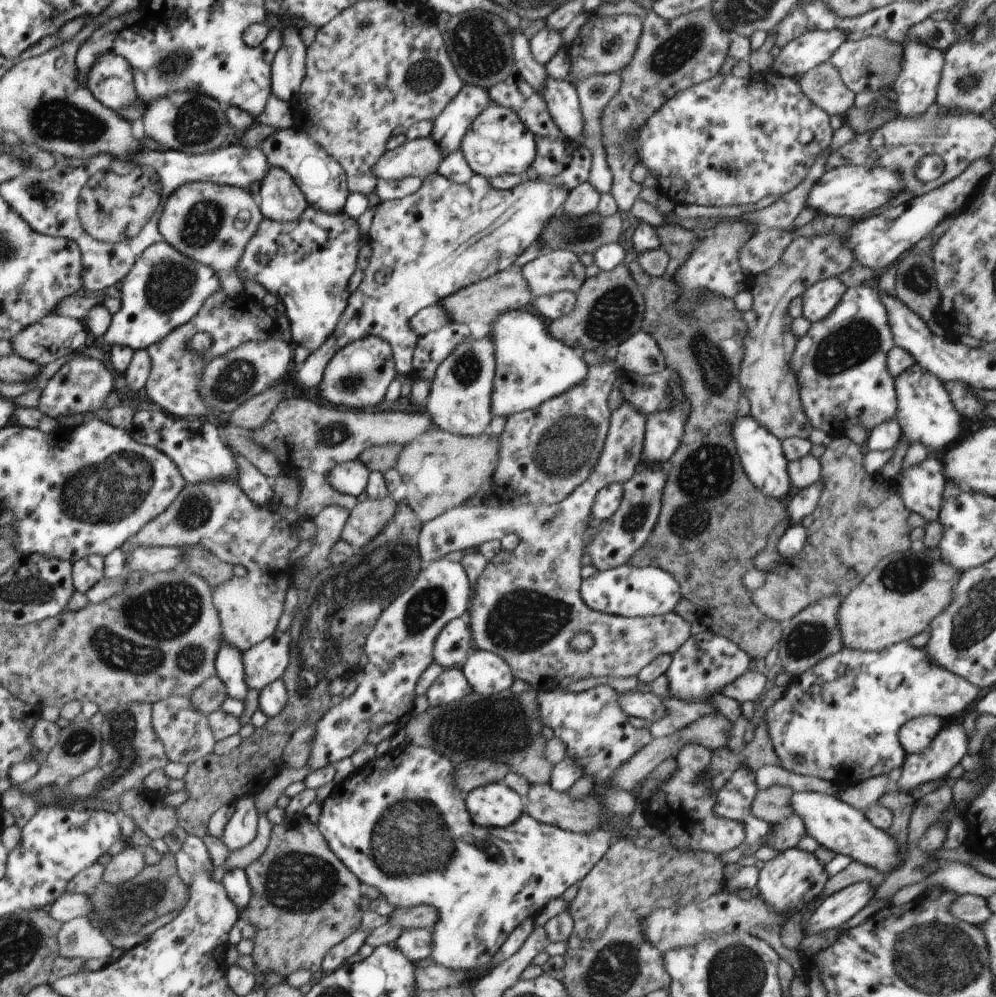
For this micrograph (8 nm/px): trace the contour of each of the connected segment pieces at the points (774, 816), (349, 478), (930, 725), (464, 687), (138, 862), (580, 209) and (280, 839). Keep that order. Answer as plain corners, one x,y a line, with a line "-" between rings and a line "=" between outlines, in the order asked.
772,785
757,792
751,804
751,812
769,825
777,825
792,815
790,804
794,791
789,786
=
360,460
334,466
328,474
328,484
345,495
360,498
366,490
370,471
=
920,716
906,722
899,730
899,741
908,755
926,750
948,720
938,716
=
458,668
444,669
425,693
429,706
440,706
462,700
468,695
473,696
463,670
=
130,845
122,852
110,857
105,863
103,881
110,886
118,886
118,884
136,877
146,865
143,849
=
586,180
569,191
561,212
566,218
588,216
597,210
600,197
601,194
=
304,813
286,814
279,825
274,825
266,852
245,869
251,886
250,904
244,910
244,923
256,926
252,958
260,974
276,972
285,978
304,968
310,972
322,970
326,953
350,934
360,930
362,910
360,901
363,885
330,850
328,841
318,830
317,824
308,820

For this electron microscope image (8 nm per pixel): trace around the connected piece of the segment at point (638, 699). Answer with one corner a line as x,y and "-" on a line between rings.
627,692
616,694
618,696
618,704
624,710
624,714
629,716
637,716
644,718
646,722
656,722
660,718
664,718
668,714
668,708
664,706
664,702
654,696
654,694
647,692

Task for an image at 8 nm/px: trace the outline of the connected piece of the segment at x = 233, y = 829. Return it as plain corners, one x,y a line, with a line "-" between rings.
253,796
238,798
235,811
225,825
222,840
229,852
240,850
250,844
258,834
258,810

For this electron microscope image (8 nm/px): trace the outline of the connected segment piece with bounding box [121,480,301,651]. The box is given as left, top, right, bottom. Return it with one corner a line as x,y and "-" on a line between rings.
216,480
204,484
187,483
186,488
179,494
179,498
166,510
156,517
150,524
121,548
126,554
138,546
178,547
198,545
205,550
210,550
222,562
242,564
247,573
244,576
228,578
224,584
218,584
214,589
215,606
218,608
219,617
222,619
223,638
235,644
239,650
246,651
252,646
266,640
277,630
280,616
284,612
286,593
292,580
295,578
295,565
290,562
290,555
299,546
300,540
296,530
291,524
275,510
274,506
256,506
244,494
237,482

